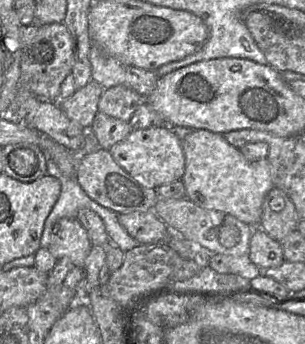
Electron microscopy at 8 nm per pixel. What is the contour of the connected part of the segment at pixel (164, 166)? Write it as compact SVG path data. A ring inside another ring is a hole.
M168 124L132 130L125 139L113 145L109 150L120 167L149 188L157 189L162 185L181 180L185 173L185 155L181 140Z

